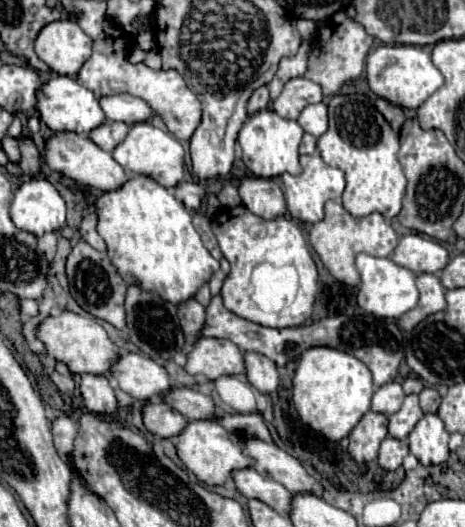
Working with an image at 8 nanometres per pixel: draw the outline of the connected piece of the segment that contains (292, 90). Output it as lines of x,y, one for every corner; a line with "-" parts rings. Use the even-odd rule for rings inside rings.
294,77
284,85
284,91
276,101
272,101
272,109
284,119
298,119
302,109
312,103
320,103
324,93
320,85
306,77

